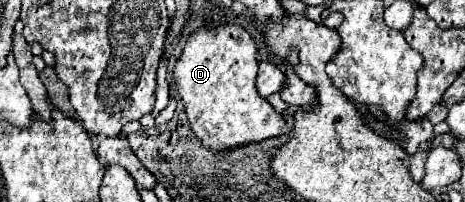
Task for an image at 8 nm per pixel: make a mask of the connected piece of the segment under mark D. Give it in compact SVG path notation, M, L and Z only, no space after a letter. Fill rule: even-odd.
M220 25L198 29L188 37L184 53L174 67L174 77L186 107L190 129L202 141L202 147L220 155L288 133L282 115L256 93L256 71L256 43L246 29L238 25Z

